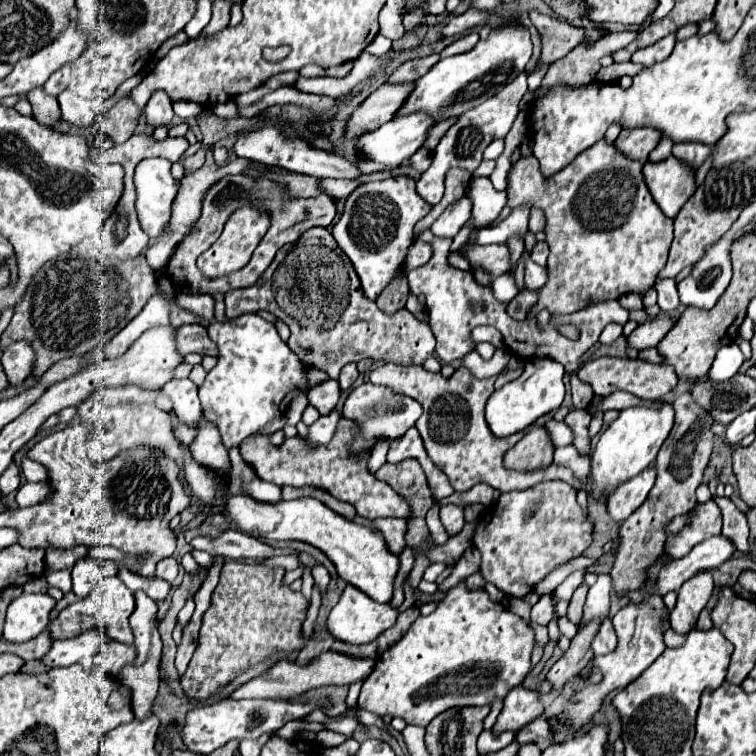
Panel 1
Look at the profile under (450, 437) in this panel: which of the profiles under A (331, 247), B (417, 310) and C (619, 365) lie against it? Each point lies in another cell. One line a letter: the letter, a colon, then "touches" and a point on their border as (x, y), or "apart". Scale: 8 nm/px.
A: touches (403, 363)
B: apart
C: apart

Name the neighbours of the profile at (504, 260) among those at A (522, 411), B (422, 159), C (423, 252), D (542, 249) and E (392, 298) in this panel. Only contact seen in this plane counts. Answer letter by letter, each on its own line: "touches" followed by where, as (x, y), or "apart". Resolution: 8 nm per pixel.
A: apart
B: apart
C: apart
D: apart
E: apart

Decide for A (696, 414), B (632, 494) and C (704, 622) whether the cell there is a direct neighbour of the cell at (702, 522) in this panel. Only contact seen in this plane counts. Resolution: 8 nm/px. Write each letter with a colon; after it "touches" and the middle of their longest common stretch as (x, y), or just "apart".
A: touches (664, 544)
B: apart
C: apart

